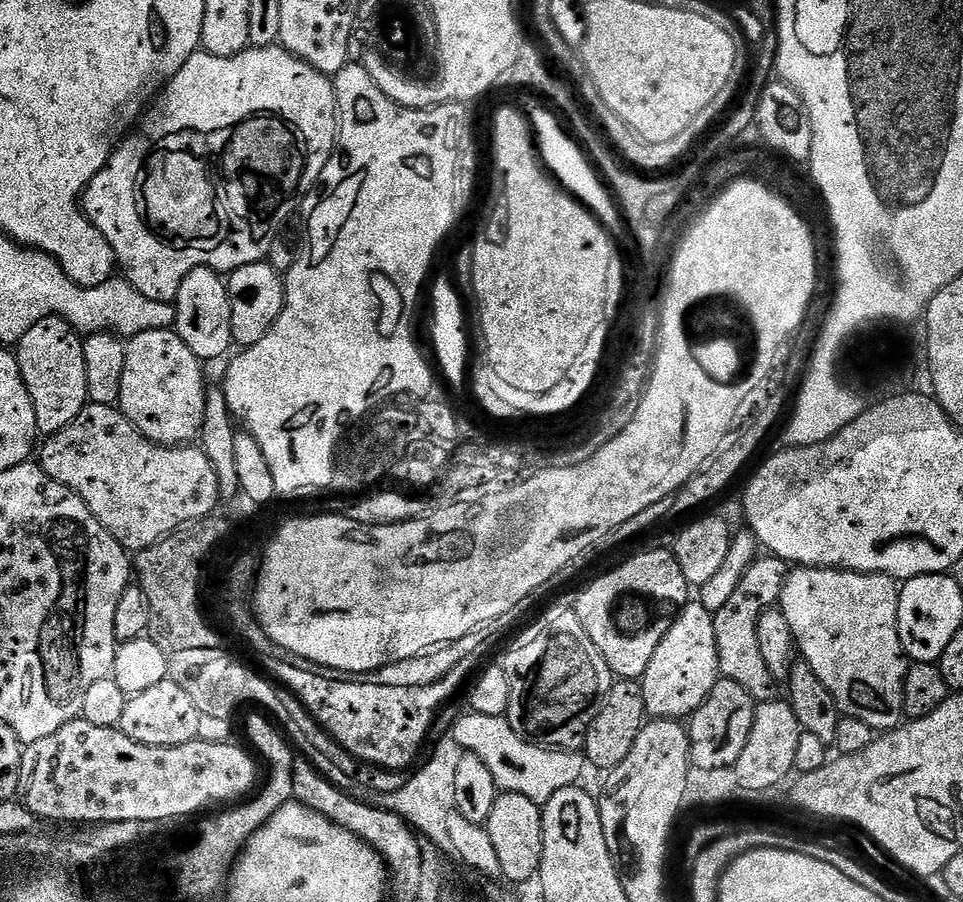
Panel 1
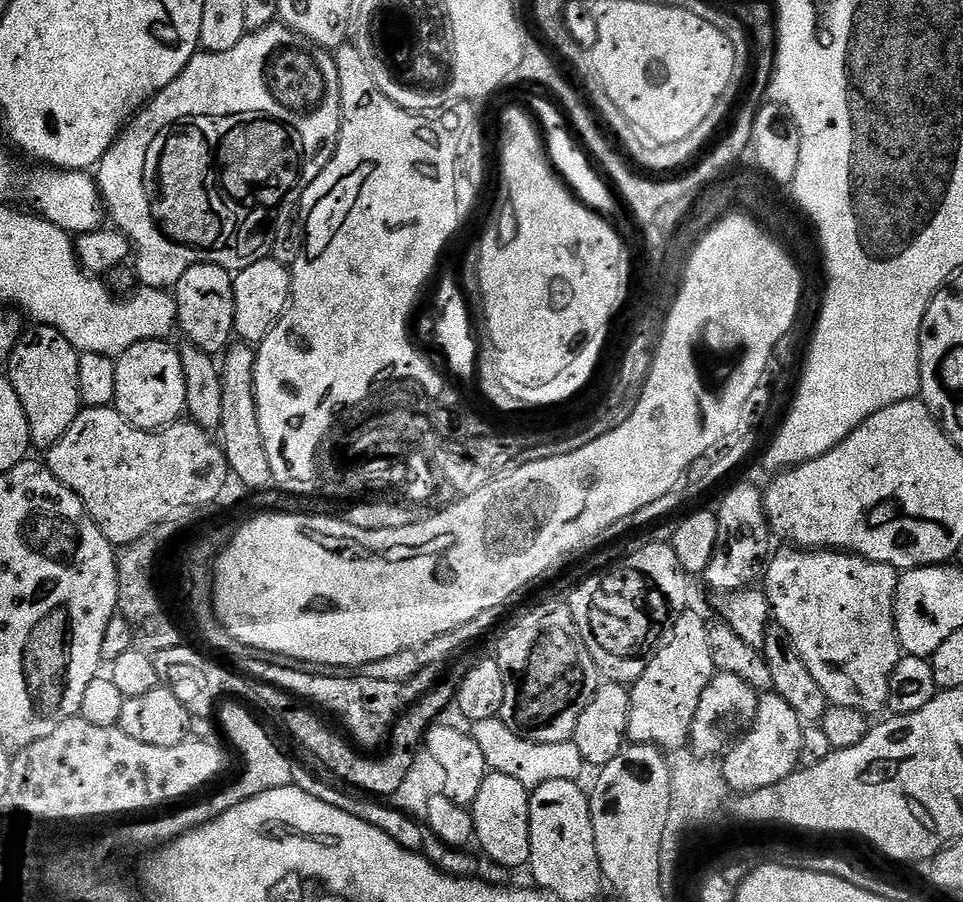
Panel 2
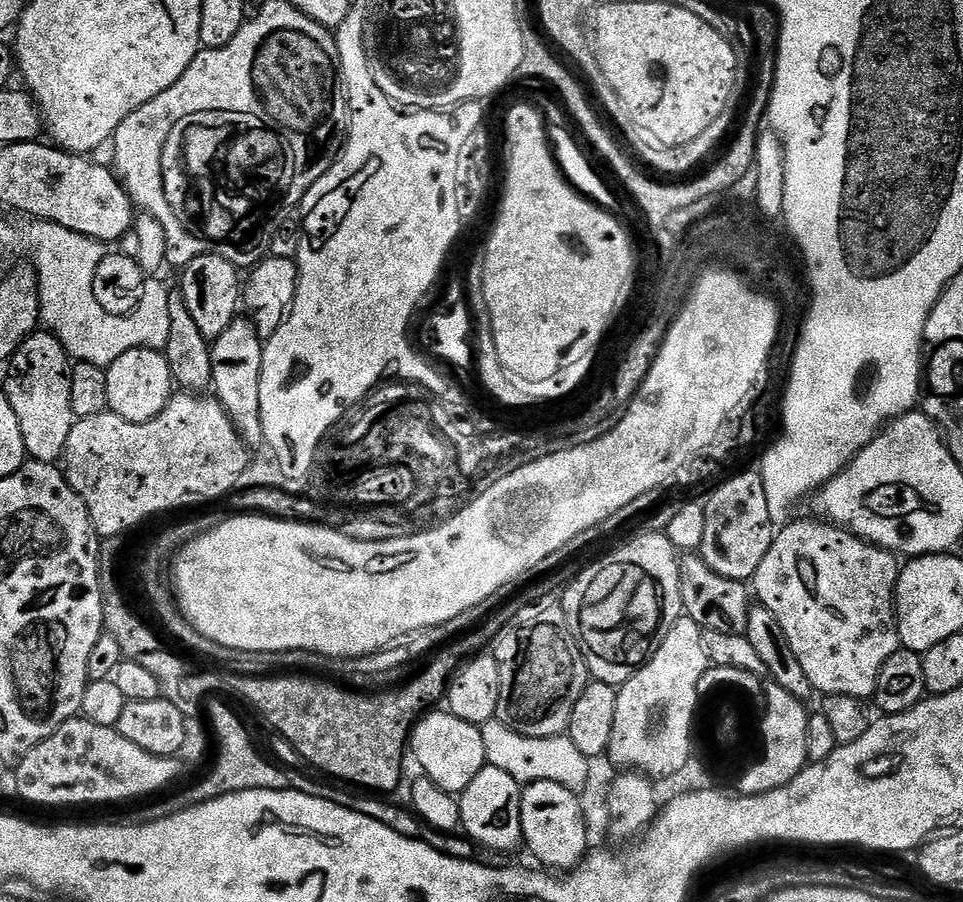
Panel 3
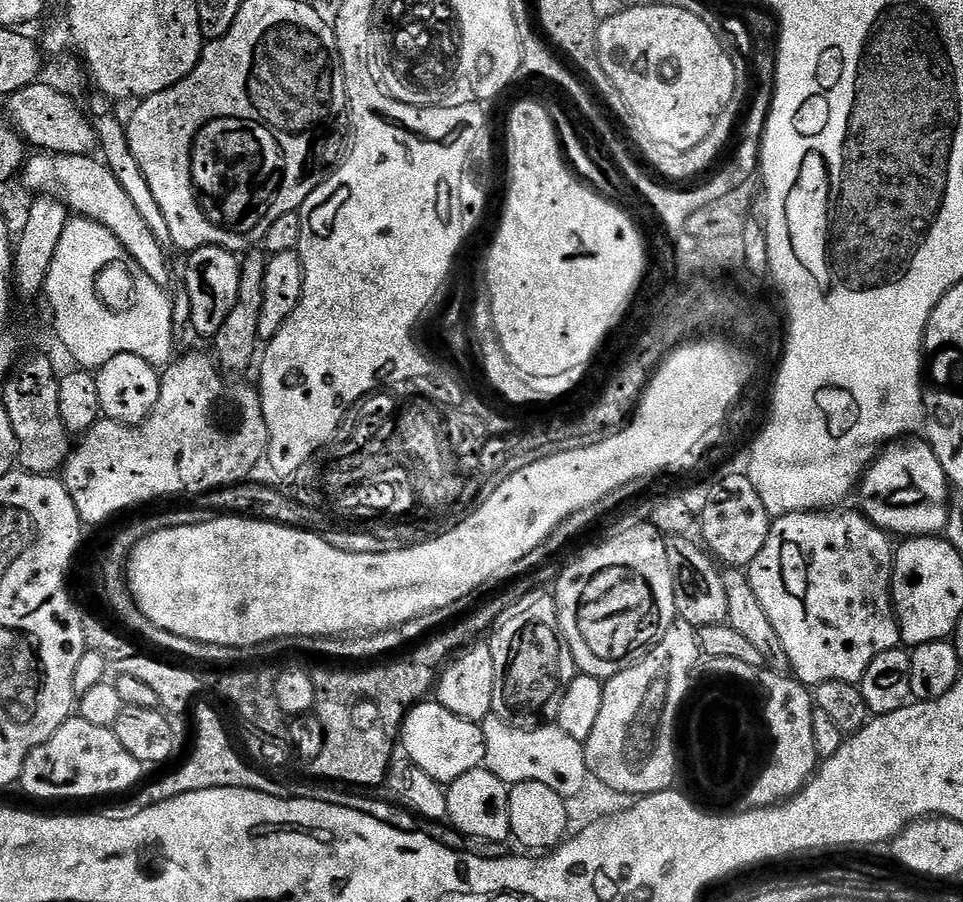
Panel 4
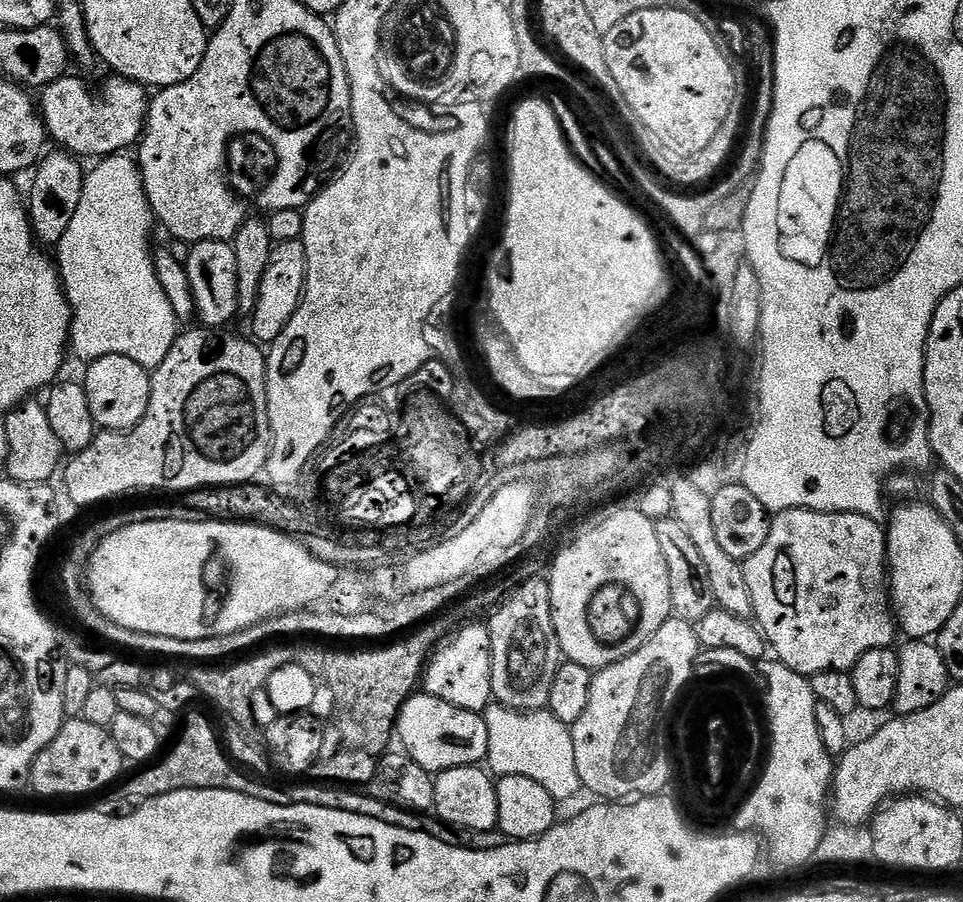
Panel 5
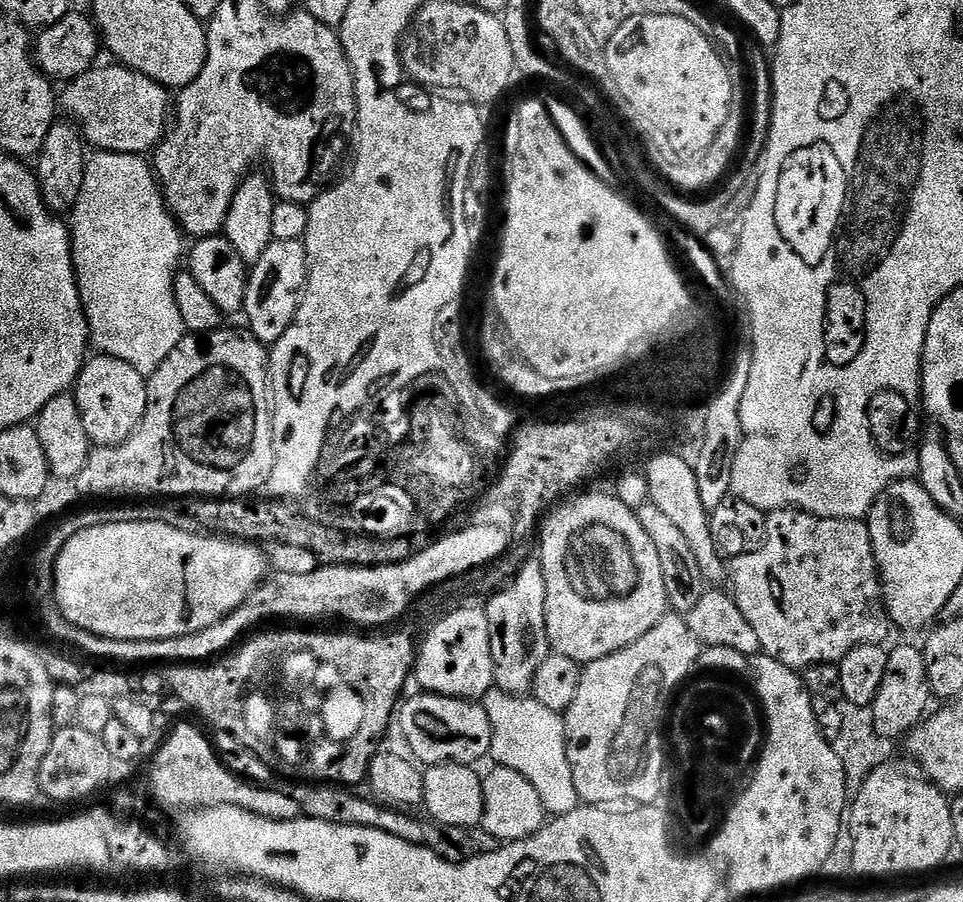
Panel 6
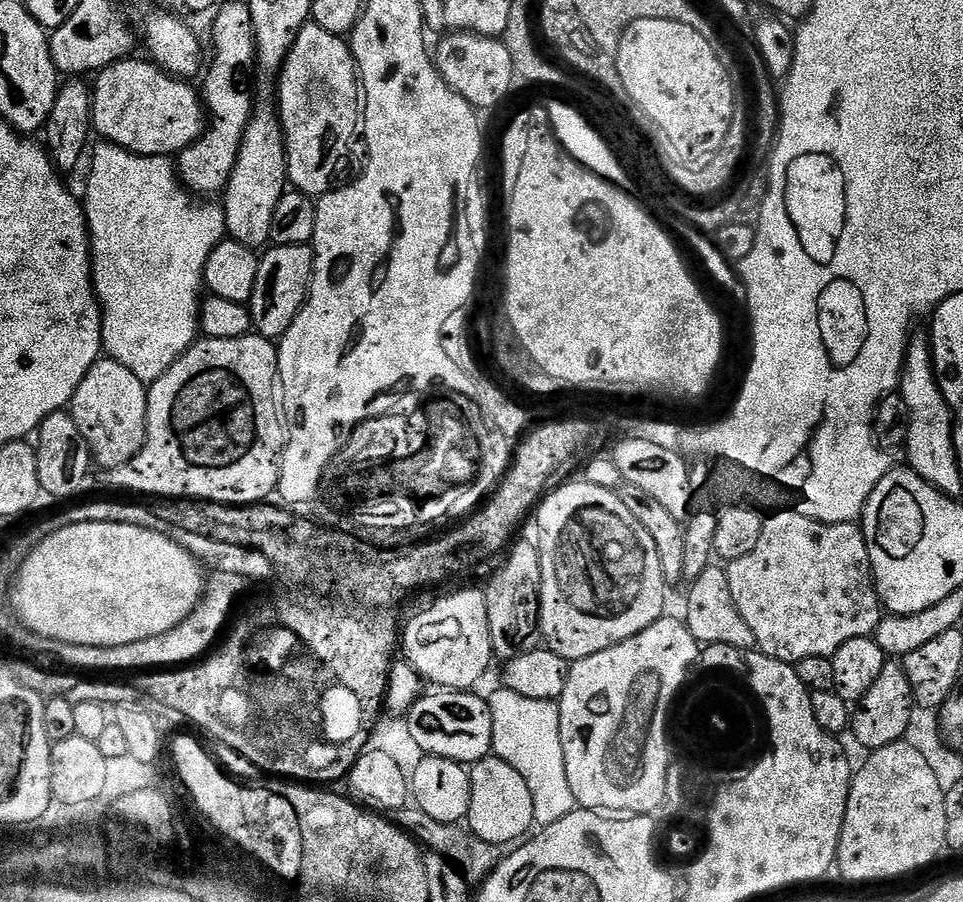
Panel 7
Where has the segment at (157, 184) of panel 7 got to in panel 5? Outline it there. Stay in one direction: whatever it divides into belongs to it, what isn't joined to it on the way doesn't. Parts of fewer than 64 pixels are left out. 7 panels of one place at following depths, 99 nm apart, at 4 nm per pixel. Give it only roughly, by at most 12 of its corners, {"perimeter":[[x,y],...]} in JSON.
{"perimeter":[[128,154],[87,169],[54,248],[70,352],[154,370],[178,321]]}

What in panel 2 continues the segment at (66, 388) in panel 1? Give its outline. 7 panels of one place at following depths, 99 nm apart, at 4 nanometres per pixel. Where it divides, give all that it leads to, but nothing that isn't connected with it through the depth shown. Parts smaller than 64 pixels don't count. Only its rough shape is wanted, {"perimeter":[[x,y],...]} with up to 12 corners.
{"perimeter":[[32,326],[6,365],[32,448],[53,448],[82,411],[80,353]]}

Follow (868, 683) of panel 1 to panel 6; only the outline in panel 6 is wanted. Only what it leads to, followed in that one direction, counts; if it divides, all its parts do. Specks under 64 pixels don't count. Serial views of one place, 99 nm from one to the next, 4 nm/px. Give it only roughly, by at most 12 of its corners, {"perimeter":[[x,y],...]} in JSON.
{"perimeter":[[769,511],[730,561],[761,653],[803,670],[884,644],[867,523]]}

